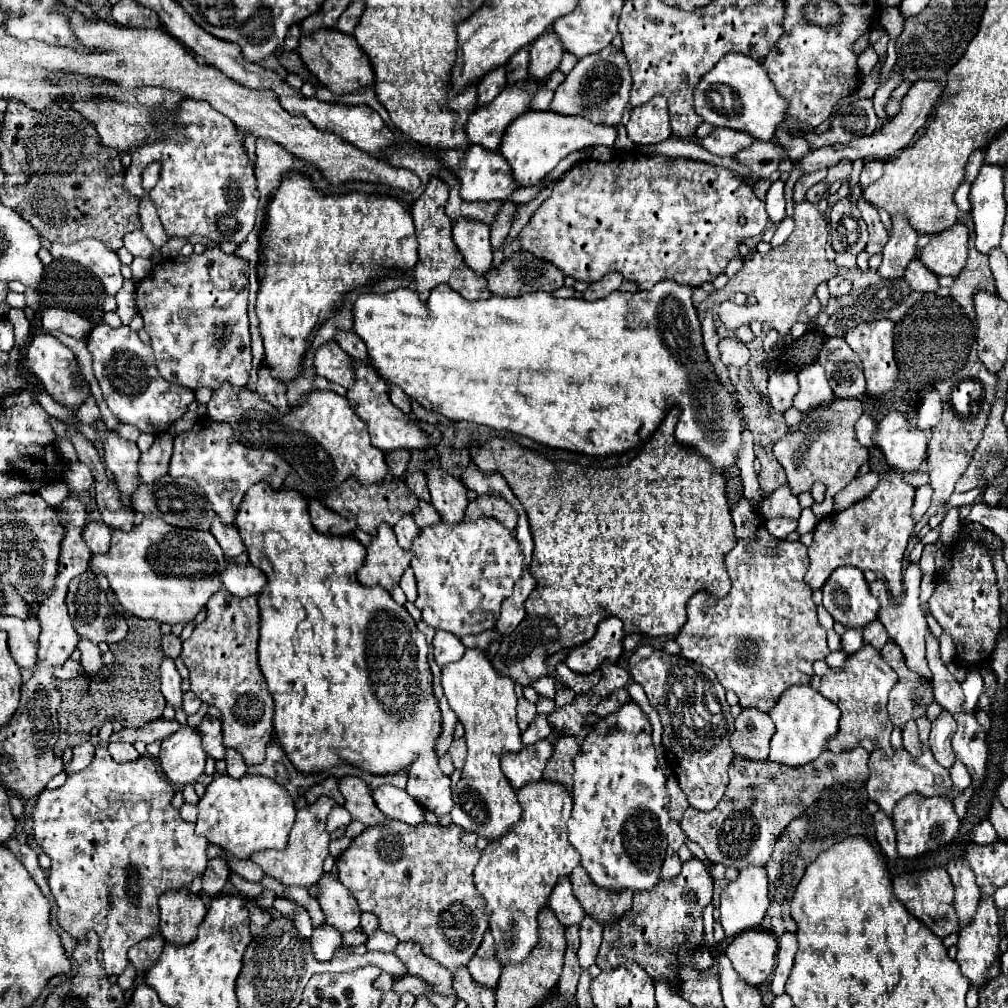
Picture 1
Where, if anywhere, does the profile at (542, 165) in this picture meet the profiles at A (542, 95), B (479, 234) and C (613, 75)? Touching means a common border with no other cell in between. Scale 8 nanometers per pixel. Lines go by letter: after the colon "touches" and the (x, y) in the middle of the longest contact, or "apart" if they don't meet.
A: touches (537, 110)
B: apart
C: touches (581, 116)

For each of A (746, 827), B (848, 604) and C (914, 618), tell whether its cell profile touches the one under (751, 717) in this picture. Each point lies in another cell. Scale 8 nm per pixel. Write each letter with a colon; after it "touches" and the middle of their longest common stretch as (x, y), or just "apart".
A: touches (750, 760)
B: apart
C: apart

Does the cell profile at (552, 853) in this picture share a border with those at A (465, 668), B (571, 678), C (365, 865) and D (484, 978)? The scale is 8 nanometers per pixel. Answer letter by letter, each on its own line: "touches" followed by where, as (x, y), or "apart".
A: touches (516, 823)
B: apart
C: touches (480, 894)
D: touches (497, 962)

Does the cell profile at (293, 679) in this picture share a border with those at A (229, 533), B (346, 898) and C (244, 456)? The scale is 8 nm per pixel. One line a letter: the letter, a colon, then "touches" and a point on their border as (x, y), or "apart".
A: touches (241, 537)
B: apart
C: touches (247, 492)

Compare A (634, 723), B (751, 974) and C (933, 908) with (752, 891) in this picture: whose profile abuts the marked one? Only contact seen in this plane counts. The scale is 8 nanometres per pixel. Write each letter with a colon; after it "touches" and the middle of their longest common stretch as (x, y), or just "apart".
A: apart
B: touches (743, 932)
C: apart

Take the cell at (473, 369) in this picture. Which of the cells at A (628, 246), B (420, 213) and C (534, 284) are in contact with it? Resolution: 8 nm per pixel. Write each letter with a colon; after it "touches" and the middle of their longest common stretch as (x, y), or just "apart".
A: touches (663, 280)
B: touches (450, 288)
C: touches (521, 294)

